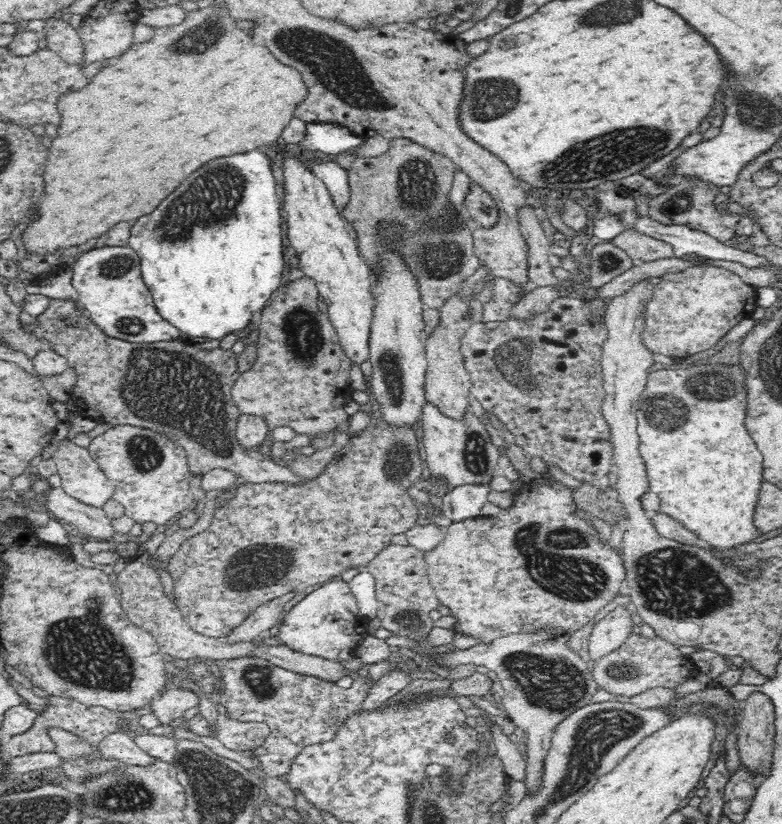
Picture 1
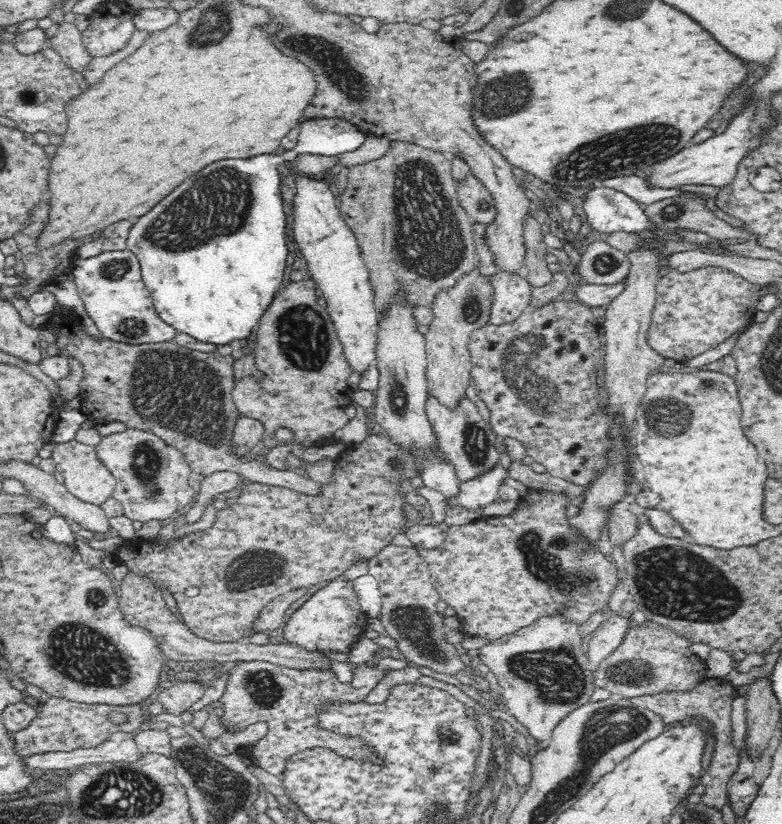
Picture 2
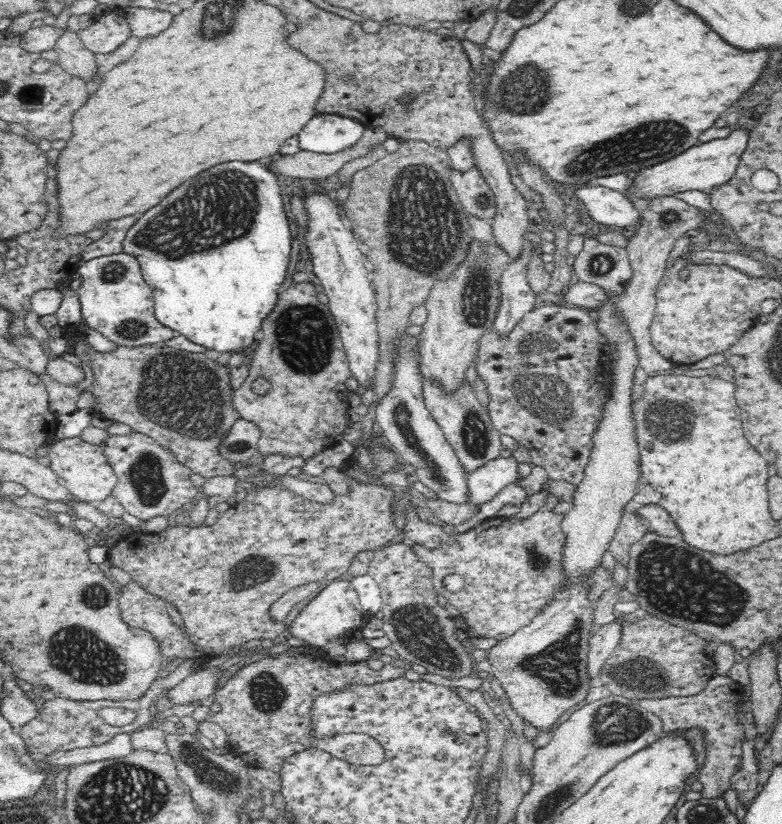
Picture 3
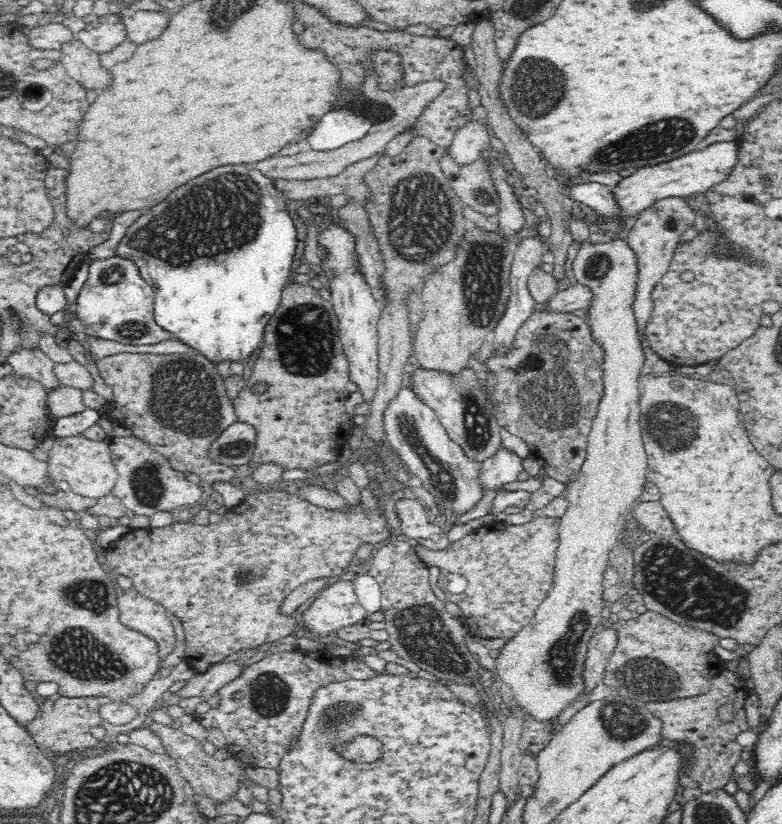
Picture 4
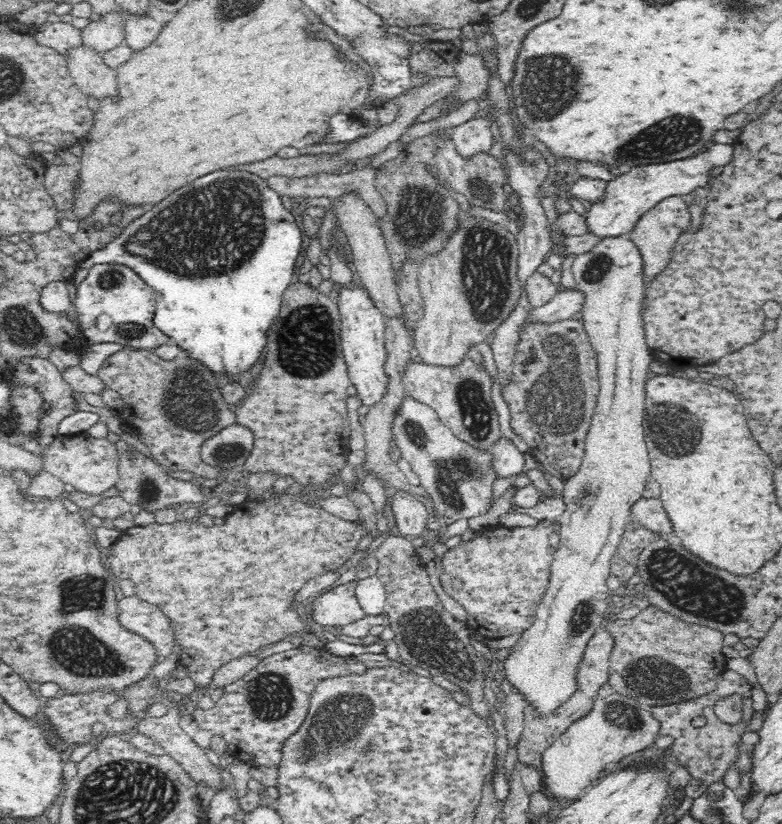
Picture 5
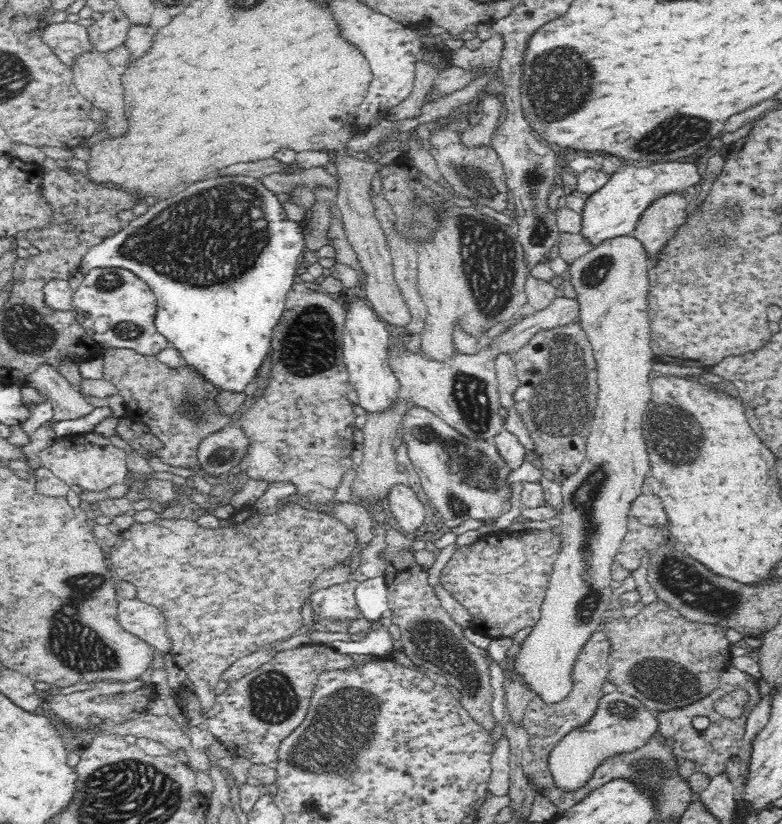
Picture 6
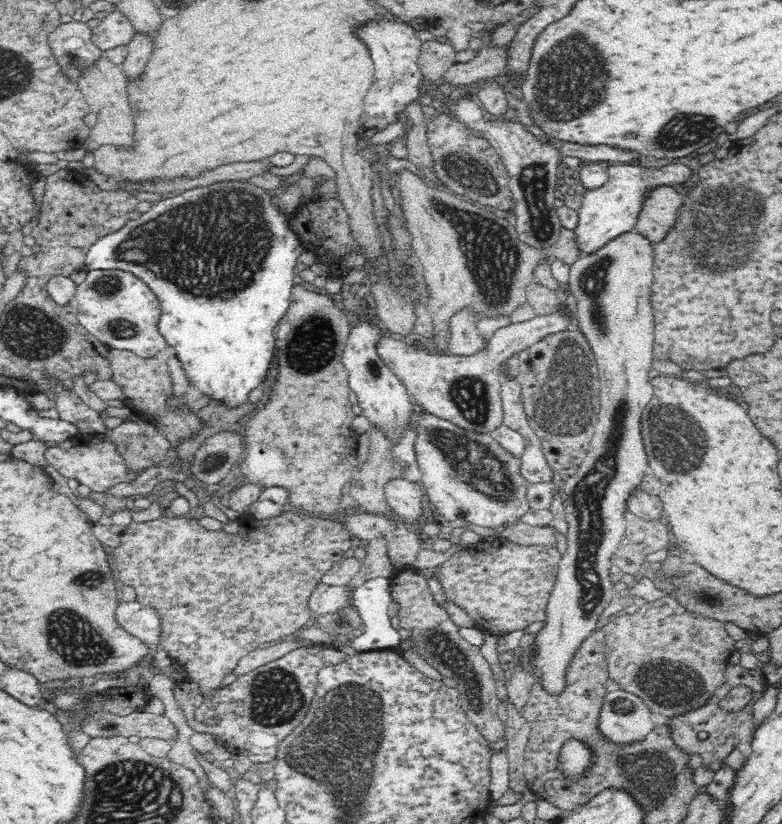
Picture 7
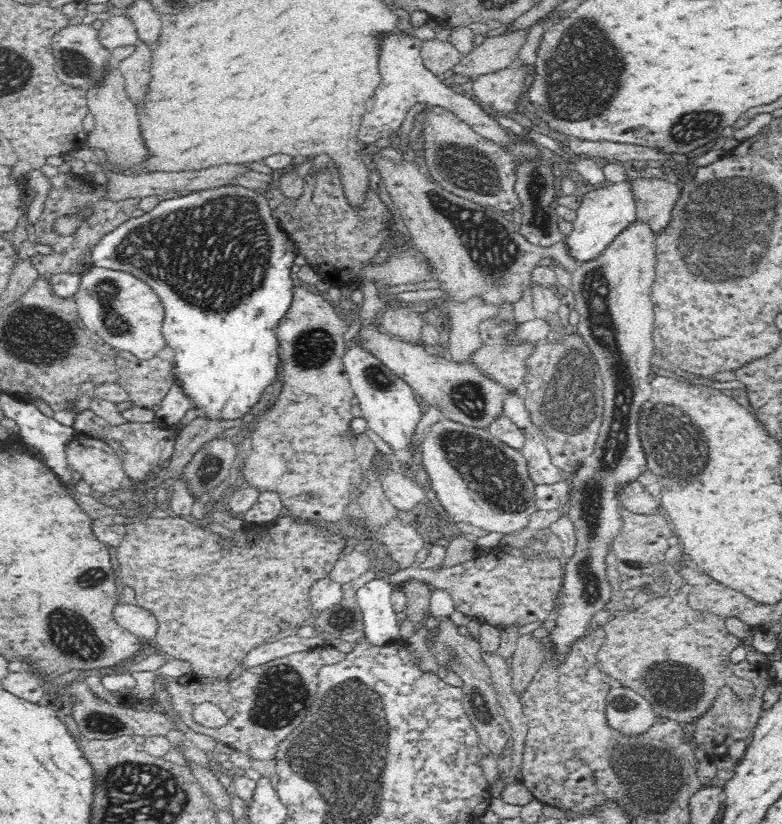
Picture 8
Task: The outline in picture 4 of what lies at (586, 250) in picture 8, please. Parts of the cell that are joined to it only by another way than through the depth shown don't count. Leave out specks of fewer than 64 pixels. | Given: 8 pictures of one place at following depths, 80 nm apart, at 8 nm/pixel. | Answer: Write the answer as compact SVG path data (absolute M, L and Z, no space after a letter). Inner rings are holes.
M720 141L714 142L710 145L705 145L704 150L696 150L687 154L686 156L671 160L670 162L663 162L662 164L655 164L654 166L641 166L637 168L634 174L623 177L616 186L611 188L613 200L615 200L615 206L617 206L617 213L615 217L606 217L606 215L600 215L598 212L586 212L589 220L591 220L591 227L595 231L604 232L610 235L618 236L622 230L626 230L628 222L632 222L642 210L648 210L650 206L654 206L656 202L662 200L662 198L668 197L683 197L690 196L690 194L705 192L711 186L714 186L717 182L727 177L729 170L736 164L737 152L739 146L737 141Z

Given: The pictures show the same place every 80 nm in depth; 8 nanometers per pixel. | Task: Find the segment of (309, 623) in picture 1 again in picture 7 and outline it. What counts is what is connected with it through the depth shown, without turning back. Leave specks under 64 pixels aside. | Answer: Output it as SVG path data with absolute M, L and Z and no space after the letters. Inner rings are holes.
M318 583L310 595L309 608L315 617L324 616L351 606L350 601L346 587Z

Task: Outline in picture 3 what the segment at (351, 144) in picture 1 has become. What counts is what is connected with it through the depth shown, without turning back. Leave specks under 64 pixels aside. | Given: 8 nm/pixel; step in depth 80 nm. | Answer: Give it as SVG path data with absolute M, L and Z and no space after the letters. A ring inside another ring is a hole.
M319 113L300 132L299 150L334 154L364 136L367 127L358 120L338 113ZM264 160L254 162L226 162L220 166L214 166L196 178L184 182L178 186L172 194L168 194L158 206L150 208L132 228L129 228L122 243L122 252L136 258L141 266L144 281L152 288L154 298L155 317L158 322L187 338L214 356L221 354L240 354L250 348L256 342L257 336L262 328L263 322L272 314L276 308L281 284L286 280L290 254L292 254L292 230L290 220L286 216L282 194L280 194L280 183L271 172L263 166Z

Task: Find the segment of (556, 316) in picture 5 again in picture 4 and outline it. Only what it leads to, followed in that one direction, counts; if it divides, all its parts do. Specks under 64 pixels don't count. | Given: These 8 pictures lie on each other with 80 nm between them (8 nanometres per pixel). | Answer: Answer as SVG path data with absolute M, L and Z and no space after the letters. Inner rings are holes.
M573 283L564 290L559 290L552 298L540 307L541 312L553 312L554 314L583 313L589 305L591 294L581 284Z

